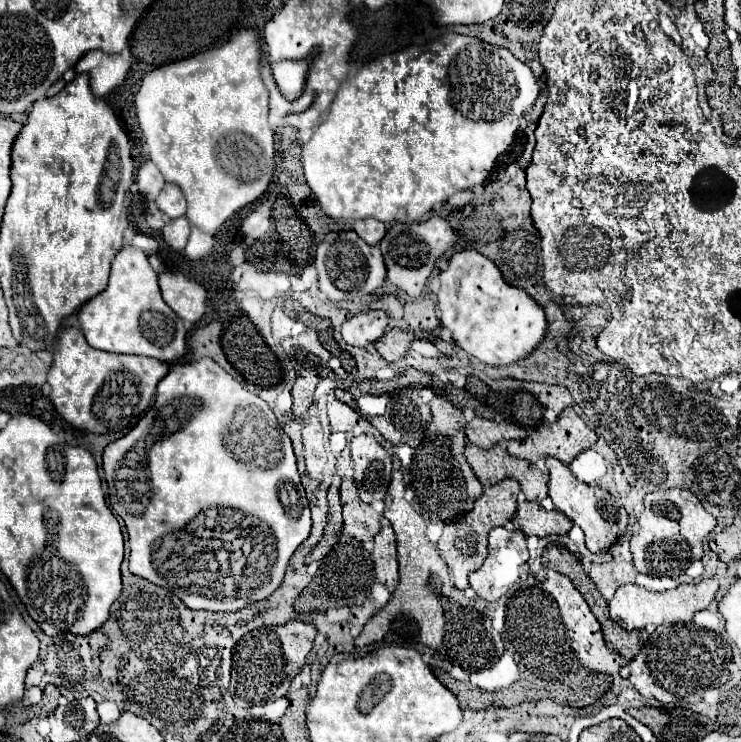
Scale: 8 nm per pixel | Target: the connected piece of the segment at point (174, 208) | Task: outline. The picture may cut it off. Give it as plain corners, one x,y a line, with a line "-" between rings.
166,183
162,193
158,195
156,199
156,205
160,211
164,211
170,219
176,219
176,217
182,217
186,213
186,199
184,199
184,193
178,185
174,183

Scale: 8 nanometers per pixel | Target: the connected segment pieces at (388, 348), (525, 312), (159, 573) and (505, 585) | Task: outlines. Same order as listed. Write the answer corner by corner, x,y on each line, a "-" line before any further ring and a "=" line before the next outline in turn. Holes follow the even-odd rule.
390,329
382,335
380,341
374,343
376,351
386,359
386,361
398,361
406,355
406,351
410,349
410,343
416,339
414,331
404,331
404,329
=
476,251
454,253
448,269
438,275
438,319
452,333
456,345
488,365
510,365
526,357
544,337
546,317
542,307
522,289
504,283
502,273
=
200,359
194,363
176,363
170,367
166,377
160,379
156,389
154,405
146,411
146,415
134,425
132,431
112,441
104,449
104,477
110,489
110,507
114,515
118,515
130,539
130,571
138,577
148,579
160,587
176,593
190,609
206,609
206,611
236,611
254,601
266,599
270,593
278,589
282,583
284,571
288,567
288,559
304,543
310,535
310,509
304,487
300,483
300,475
296,469
296,457
292,451
290,437
282,431
282,425
276,421
272,409
254,393
246,391
230,373
226,373
216,361
-
256,455
268,455
268,469
256,463
=
494,527
490,533
488,543
488,557
482,563
480,569
470,573
470,587
476,591
478,597
486,601
498,601
506,589
512,589
516,581
526,579
528,575
528,549
526,549
526,537
520,531
508,531
504,527

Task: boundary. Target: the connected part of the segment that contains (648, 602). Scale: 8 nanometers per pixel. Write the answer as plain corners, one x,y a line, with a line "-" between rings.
704,579
704,581
694,583
694,585
684,583
684,585
678,585
672,591
664,591
664,593
648,591
648,589
638,587
638,585
624,585
612,597
612,619
618,621
618,625
624,627
626,631
642,629
648,623
654,623
654,625
690,623
692,615
696,611
702,611
702,609
706,609
710,605
716,591
718,591
718,581
716,579

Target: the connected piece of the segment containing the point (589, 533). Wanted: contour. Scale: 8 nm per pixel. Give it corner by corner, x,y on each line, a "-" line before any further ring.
548,457
546,467
550,473
550,485
548,485
550,487
550,499
554,501
554,507
558,511
568,515
572,523
580,525
580,529
586,535
586,547
592,549
594,553
600,553
600,551
606,551
612,543
616,543
616,539
624,533
626,523
628,523
626,509
622,505
618,505
614,497
610,501
606,501
606,493
608,493
606,489
578,481
574,477
574,473
570,471
570,467
564,465
560,459

